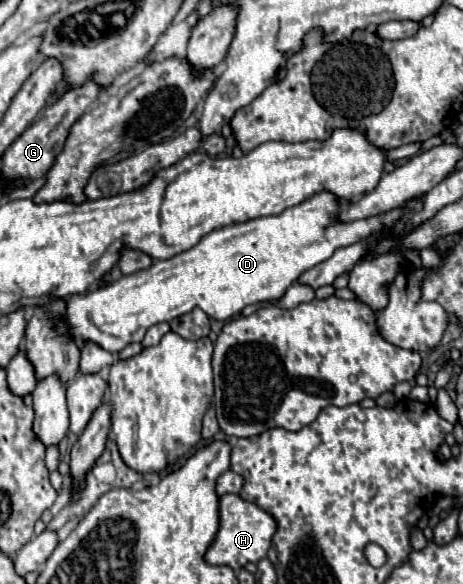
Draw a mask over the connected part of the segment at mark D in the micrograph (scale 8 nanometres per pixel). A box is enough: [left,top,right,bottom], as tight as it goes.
[66,192,424,354]

